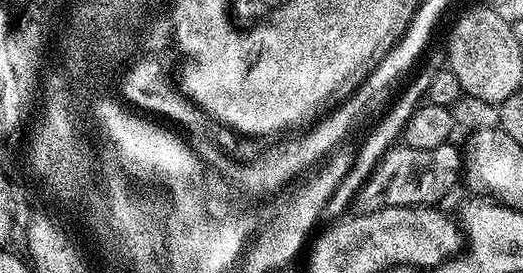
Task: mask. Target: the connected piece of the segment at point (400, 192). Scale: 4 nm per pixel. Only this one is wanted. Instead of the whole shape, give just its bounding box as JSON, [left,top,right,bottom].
[355,143,463,213]

